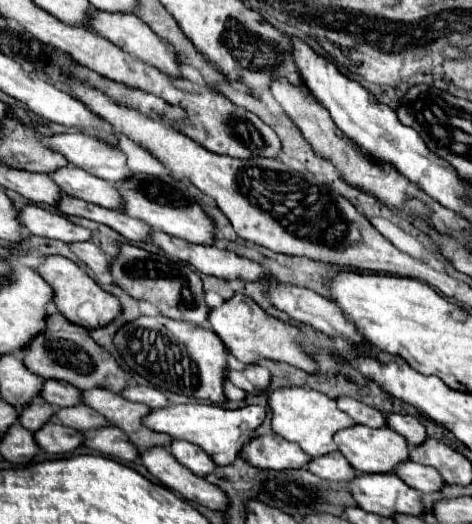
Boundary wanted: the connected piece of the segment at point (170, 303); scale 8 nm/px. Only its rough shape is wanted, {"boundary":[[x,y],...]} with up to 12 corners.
{"boundary":[[122,244],[114,282],[164,316],[206,322],[202,280],[188,264]]}

